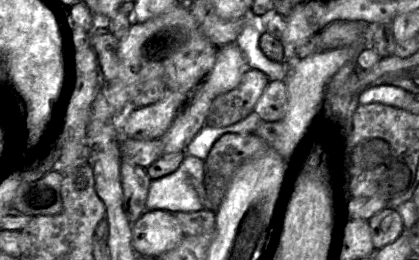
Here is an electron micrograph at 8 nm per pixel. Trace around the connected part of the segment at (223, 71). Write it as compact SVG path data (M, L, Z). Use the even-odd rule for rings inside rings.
M230 43L219 48L216 61L208 75L190 92L188 98L171 126L160 139L163 144L163 153L184 152L190 142L205 126L210 107L213 101L221 94L236 88L244 73L250 69L244 53L236 43Z

